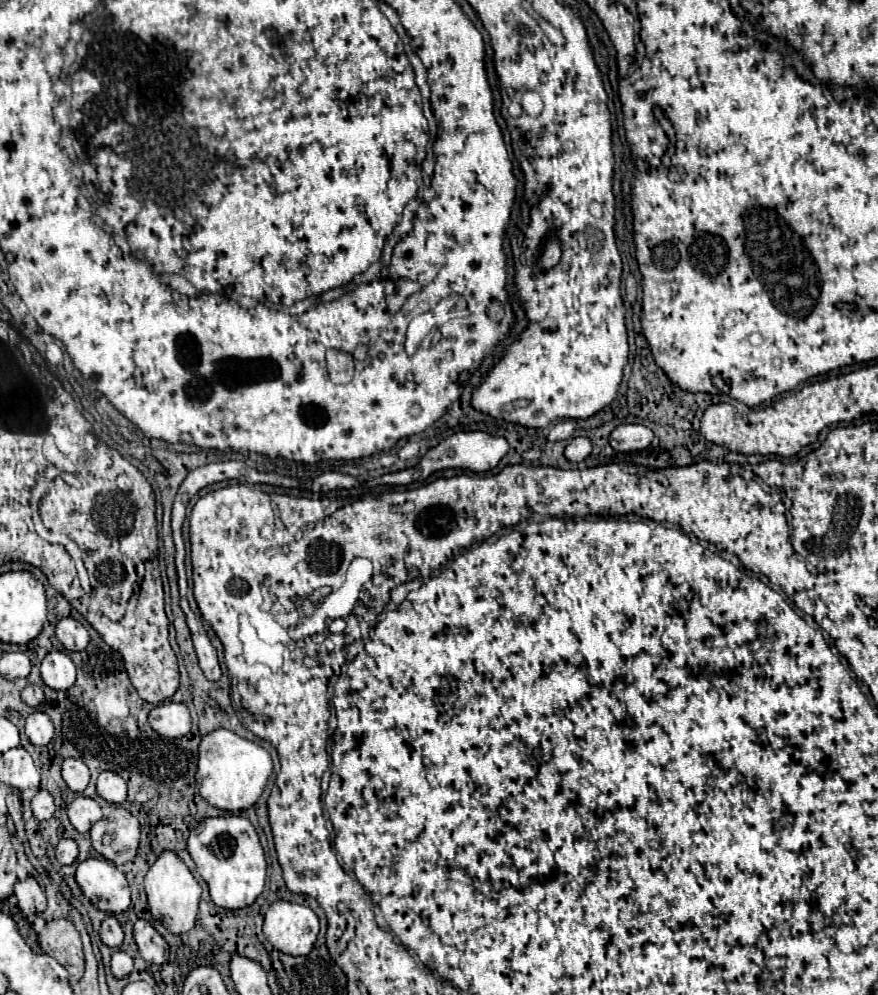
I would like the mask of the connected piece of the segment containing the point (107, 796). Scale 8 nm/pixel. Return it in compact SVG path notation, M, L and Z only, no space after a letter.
M103 771L97 777L97 795L113 805L121 805L127 799L127 783L113 771Z

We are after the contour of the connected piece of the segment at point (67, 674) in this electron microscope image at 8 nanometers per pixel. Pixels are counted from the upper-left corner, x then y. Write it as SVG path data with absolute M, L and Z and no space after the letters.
M51 651L41 661L41 679L55 691L67 691L75 683L75 665L63 651Z

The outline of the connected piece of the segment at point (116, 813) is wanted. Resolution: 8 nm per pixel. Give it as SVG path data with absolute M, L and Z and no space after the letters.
M125 807L111 809L107 817L91 827L89 835L93 849L115 865L125 865L135 859L139 847L139 823Z

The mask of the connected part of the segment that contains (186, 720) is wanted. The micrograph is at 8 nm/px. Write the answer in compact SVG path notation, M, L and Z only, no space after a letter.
M161 703L151 709L149 713L149 725L153 731L157 731L161 737L177 739L189 733L191 729L191 715L189 709L183 703Z

